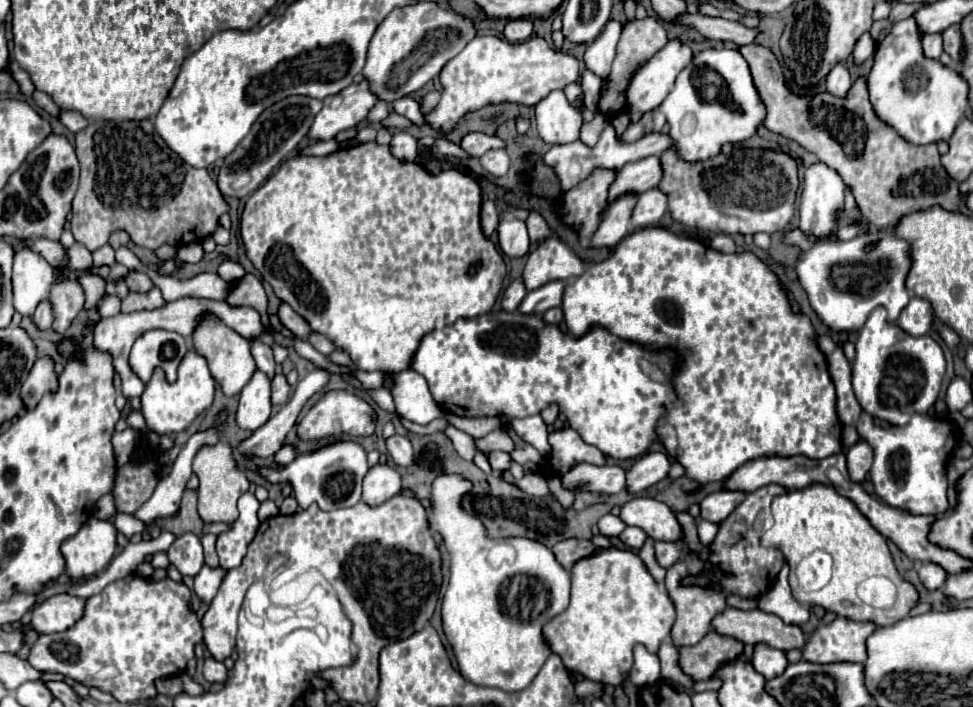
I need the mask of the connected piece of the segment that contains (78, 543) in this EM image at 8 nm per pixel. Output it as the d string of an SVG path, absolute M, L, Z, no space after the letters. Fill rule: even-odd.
M89 518L81 530L71 536L69 540L65 540L61 544L61 552L65 556L65 572L73 578L73 580L83 580L87 576L95 576L97 572L101 572L103 568L109 566L109 562L113 560L115 548L117 548L117 528L111 520L101 520L101 518Z

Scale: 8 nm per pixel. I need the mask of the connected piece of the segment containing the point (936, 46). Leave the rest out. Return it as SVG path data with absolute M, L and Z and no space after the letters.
M943 32L925 34L923 36L923 50L929 58L939 58L943 54Z

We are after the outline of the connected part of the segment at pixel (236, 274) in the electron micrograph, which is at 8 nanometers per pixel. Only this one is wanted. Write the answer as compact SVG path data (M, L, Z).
M225 260L225 262L221 262L221 266L217 268L217 274L219 274L223 280L233 282L235 278L241 278L241 276L245 274L245 270L243 270L241 264L231 262L231 260Z

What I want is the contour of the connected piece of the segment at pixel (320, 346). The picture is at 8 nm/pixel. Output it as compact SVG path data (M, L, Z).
M313 334L309 342L311 342L321 354L325 354L325 356L329 356L333 350L339 350L339 346L337 346L333 340L329 340L327 336L323 336L323 334Z

